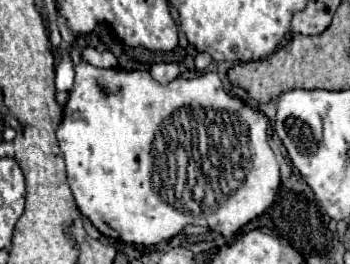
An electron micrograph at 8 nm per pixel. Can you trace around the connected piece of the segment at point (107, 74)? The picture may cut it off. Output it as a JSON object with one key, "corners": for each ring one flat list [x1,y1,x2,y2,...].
{"corners":[[81,61,75,65,75,83,69,91,67,109,63,113,63,121,57,129,59,149,63,153,65,165,67,165,67,179,69,187,73,191,77,209,107,237,121,239,125,243,133,245,159,245,163,241,169,241,171,237,179,235,187,225,207,225,217,233,223,233,225,237,235,235,243,225,247,225,251,219,259,217,275,199,275,193,279,189,279,163,269,147,267,141,267,117,243,103,237,97,231,97,215,71,207,71,195,79,183,79,175,77,169,85,161,85,153,81,149,71,125,71,125,69,99,69,89,65,87,61]]}

